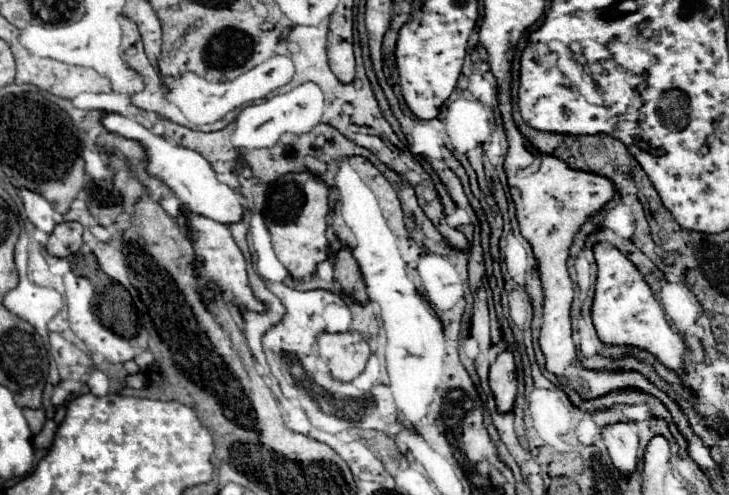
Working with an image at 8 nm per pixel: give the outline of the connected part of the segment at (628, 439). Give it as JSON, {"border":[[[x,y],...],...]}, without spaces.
{"border":[[[613,424],[603,430],[603,442],[611,454],[615,468],[621,472],[623,478],[629,478],[639,462],[639,440],[635,432],[635,424]]]}

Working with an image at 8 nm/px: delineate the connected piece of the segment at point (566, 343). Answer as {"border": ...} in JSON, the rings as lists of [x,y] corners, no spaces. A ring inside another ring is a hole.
{"border":[[[499,98],[499,110],[503,116],[507,140],[509,140],[509,152],[505,158],[505,172],[507,172],[507,184],[511,198],[515,202],[515,214],[519,222],[519,230],[523,238],[531,244],[541,286],[543,286],[543,326],[539,334],[539,346],[545,356],[545,368],[553,372],[559,380],[571,382],[571,366],[575,364],[575,344],[571,340],[571,318],[569,308],[573,300],[573,282],[567,272],[567,256],[569,246],[573,242],[573,236],[577,234],[579,226],[595,214],[605,202],[613,198],[613,188],[609,188],[609,180],[601,180],[601,176],[589,176],[589,172],[573,172],[571,168],[565,168],[561,160],[555,156],[539,156],[541,168],[533,174],[529,174],[525,168],[537,158],[529,150],[529,140],[517,132],[517,126],[511,118],[511,98]]]}

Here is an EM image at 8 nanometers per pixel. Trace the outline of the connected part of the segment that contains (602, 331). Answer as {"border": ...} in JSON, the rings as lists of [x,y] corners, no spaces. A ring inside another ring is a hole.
{"border":[[[593,244],[593,256],[597,262],[597,286],[591,306],[591,320],[599,340],[607,346],[641,348],[653,354],[665,368],[681,376],[687,364],[687,344],[683,342],[683,336],[665,320],[663,306],[655,300],[653,290],[645,282],[639,268],[615,246]]]}

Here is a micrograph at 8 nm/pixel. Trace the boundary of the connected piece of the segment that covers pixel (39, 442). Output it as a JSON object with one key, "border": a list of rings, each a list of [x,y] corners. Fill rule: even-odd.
{"border":[[[47,420],[41,434],[37,434],[33,438],[33,446],[35,448],[51,448],[53,444],[53,436],[55,436],[55,430],[57,430],[57,424],[53,420]]]}

